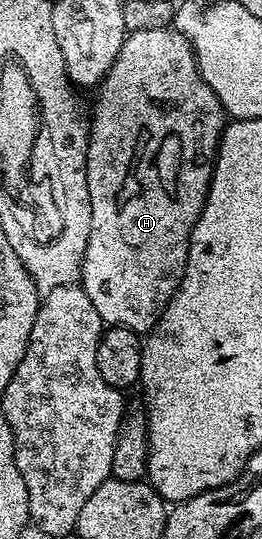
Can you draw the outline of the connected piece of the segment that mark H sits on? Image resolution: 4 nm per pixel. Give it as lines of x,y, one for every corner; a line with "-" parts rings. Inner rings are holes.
154,27
152,30
134,30
129,32
122,43
122,51
118,51
118,59
114,59
114,63
110,67
110,71
100,82
95,90
96,102
92,105
92,125
88,129
88,150
86,151
86,183
90,191
90,239
86,243
86,255
84,262
80,268
79,284
86,291
86,295
90,295
90,303
94,303
94,311
98,311
98,315
104,320
105,326
126,327
130,331
141,335
147,334
149,329
156,326
156,318
159,317
162,310
168,306
168,301
176,293
176,289
180,286
180,281
184,278
184,269
188,266
188,248
190,247
190,235
194,231
194,223
198,223
198,215
202,211
202,207
206,203
206,195
208,188
212,182
212,167
216,159
216,150
220,148
220,134
224,132
226,124
226,114
222,106
218,103
218,95
214,95
214,91
210,91
210,87
206,87
206,83
200,78
200,73
196,69
196,56
192,53
192,44
187,41
184,36
177,33
175,28

